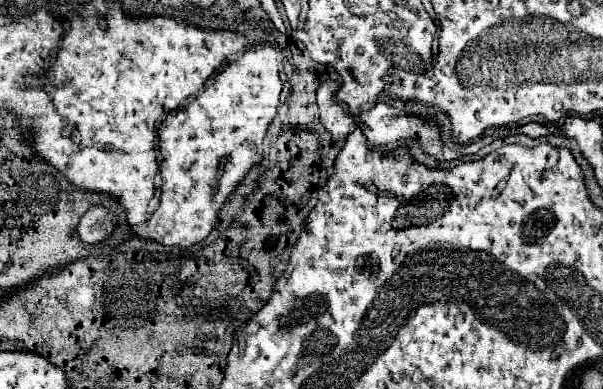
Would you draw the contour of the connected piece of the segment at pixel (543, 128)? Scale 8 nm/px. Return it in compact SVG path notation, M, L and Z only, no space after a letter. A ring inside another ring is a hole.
M534 123L525 124L523 126L517 126L517 132L526 134L531 138L539 138L542 136L550 135L554 130L561 128L561 126L551 125L549 123Z

